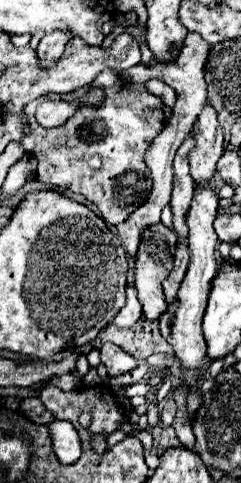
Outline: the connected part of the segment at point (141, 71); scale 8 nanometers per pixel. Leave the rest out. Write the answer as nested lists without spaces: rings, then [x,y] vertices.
[[[188,33],[186,35],[186,41],[184,41],[184,49],[180,53],[180,57],[174,61],[174,63],[168,63],[168,65],[154,65],[150,69],[146,69],[144,65],[136,65],[132,69],[128,69],[124,73],[126,79],[130,79],[132,83],[144,83],[144,79],[162,79],[166,85],[170,85],[174,91],[176,91],[176,103],[172,107],[172,117],[168,117],[166,121],[166,127],[160,131],[160,135],[156,135],[156,139],[152,141],[152,147],[148,147],[146,155],[144,155],[144,163],[146,167],[150,169],[150,175],[152,175],[152,191],[146,199],[144,205],[140,205],[124,223],[116,225],[118,229],[118,237],[126,249],[128,255],[136,255],[136,249],[140,245],[140,233],[152,225],[152,223],[160,223],[160,211],[164,205],[170,203],[170,191],[172,191],[172,177],[174,177],[174,171],[172,171],[172,161],[174,161],[174,155],[180,147],[180,143],[186,139],[186,135],[192,131],[192,125],[196,121],[196,117],[200,115],[200,111],[204,109],[204,103],[206,103],[206,83],[204,83],[204,65],[206,65],[206,59],[208,59],[208,51],[210,51],[210,43],[206,43],[200,35],[196,33]]]

